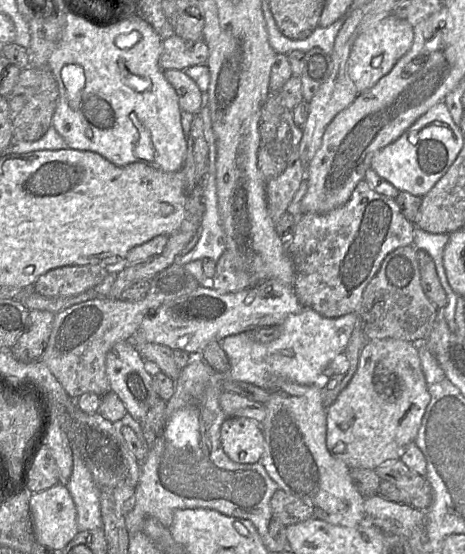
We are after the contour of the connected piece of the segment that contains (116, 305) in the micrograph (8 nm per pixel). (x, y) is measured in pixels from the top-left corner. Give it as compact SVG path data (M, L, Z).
M172 264L151 279L150 289L141 301L98 297L75 304L58 312L41 361L60 382L73 399L86 392L100 397L111 391L106 374L106 355L118 342L132 341L143 319L154 313L162 304L189 294L200 283L186 271L183 265Z

